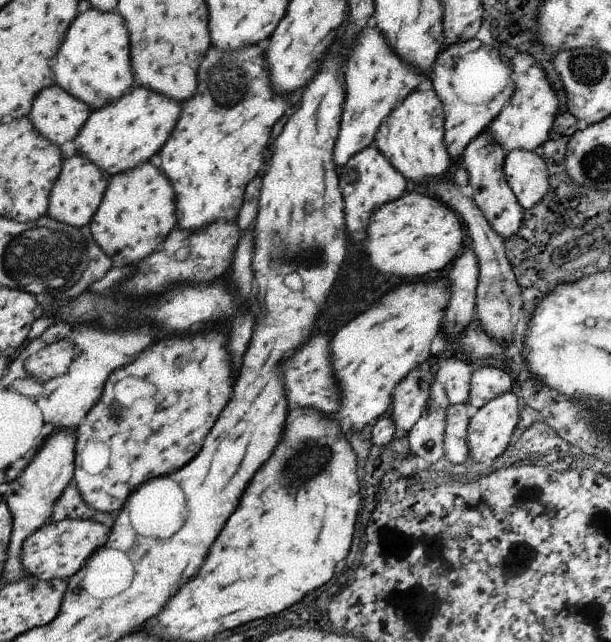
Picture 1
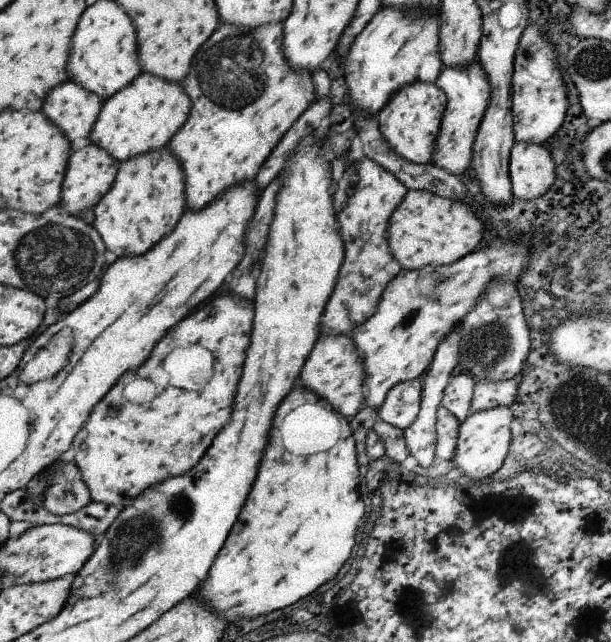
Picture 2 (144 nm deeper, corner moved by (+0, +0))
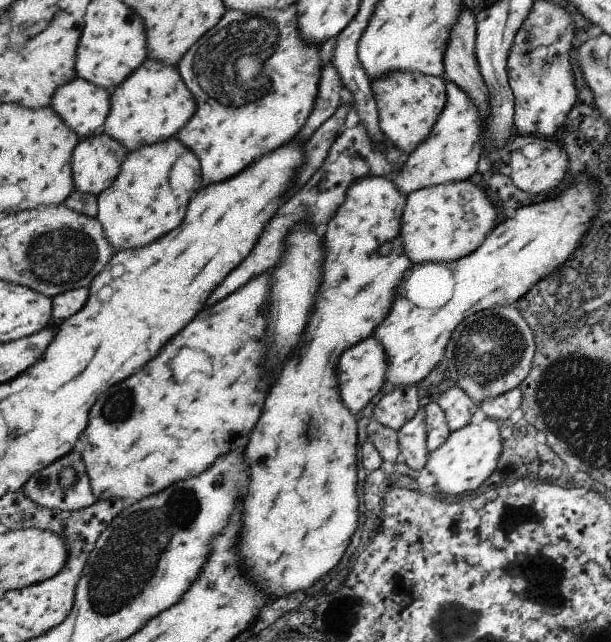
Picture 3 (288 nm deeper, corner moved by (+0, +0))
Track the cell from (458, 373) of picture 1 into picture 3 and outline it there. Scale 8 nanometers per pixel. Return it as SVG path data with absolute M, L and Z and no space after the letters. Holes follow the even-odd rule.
M453 386L445 392L439 394L437 398L437 406L441 408L441 412L445 414L447 420L447 428L449 432L455 432L459 428L463 428L465 424L471 422L471 416L477 412L477 404L465 396L465 392L461 392L461 388Z

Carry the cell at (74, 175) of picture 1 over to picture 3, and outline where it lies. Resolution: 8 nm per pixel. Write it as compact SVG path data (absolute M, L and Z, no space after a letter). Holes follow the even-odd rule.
M97 134L85 140L79 140L77 152L73 152L73 190L81 194L99 196L105 188L113 186L113 180L121 174L121 166L127 160L127 150L105 134Z

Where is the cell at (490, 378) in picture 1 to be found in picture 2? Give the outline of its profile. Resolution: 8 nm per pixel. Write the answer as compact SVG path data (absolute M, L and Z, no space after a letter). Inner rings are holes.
M499 380L499 382L475 382L473 398L471 398L471 412L481 412L497 406L513 408L517 402L517 388L515 380Z

